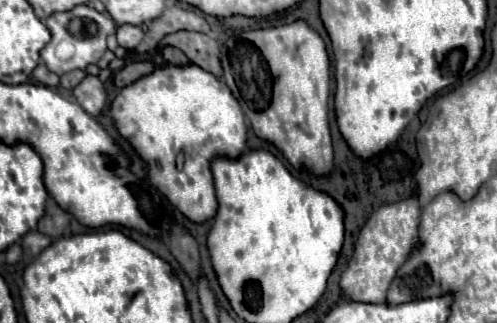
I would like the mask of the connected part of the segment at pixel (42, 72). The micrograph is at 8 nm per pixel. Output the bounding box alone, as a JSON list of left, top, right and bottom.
[33,64,59,88]

